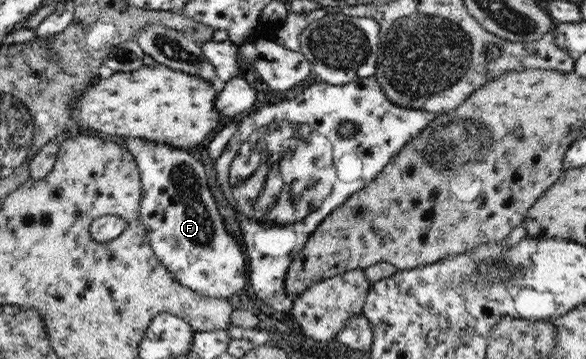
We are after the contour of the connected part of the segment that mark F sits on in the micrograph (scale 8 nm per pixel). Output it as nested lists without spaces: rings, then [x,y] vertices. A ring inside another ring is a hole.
[[[122,137],[126,142],[125,150],[132,155],[132,159],[136,162],[137,171],[140,176],[141,181],[141,200],[139,205],[139,222],[145,227],[145,241],[154,252],[154,255],[162,262],[162,265],[171,273],[171,276],[184,287],[189,290],[195,291],[196,293],[202,294],[203,296],[209,298],[227,298],[229,300],[235,301],[236,297],[244,290],[247,285],[246,283],[246,271],[248,270],[247,260],[244,255],[240,252],[240,247],[238,243],[232,239],[232,237],[224,229],[222,224],[222,218],[216,210],[216,205],[214,204],[214,199],[208,190],[208,185],[206,184],[206,175],[204,174],[204,168],[202,164],[194,157],[192,157],[186,151],[180,148],[170,148],[168,145],[163,143],[156,143],[155,141],[146,141],[145,139],[138,139],[137,137]]]

